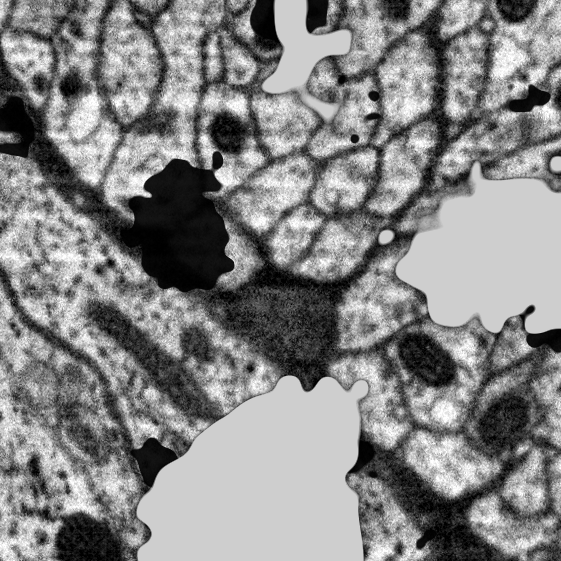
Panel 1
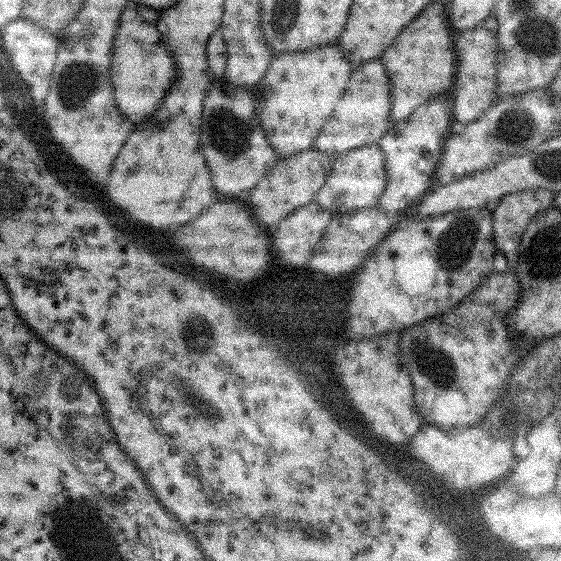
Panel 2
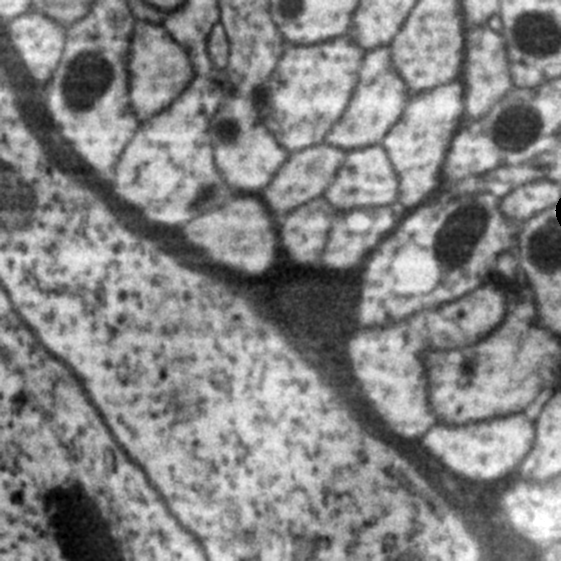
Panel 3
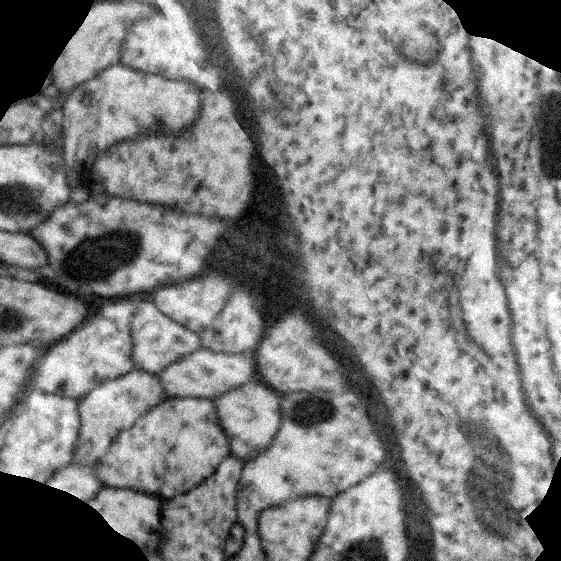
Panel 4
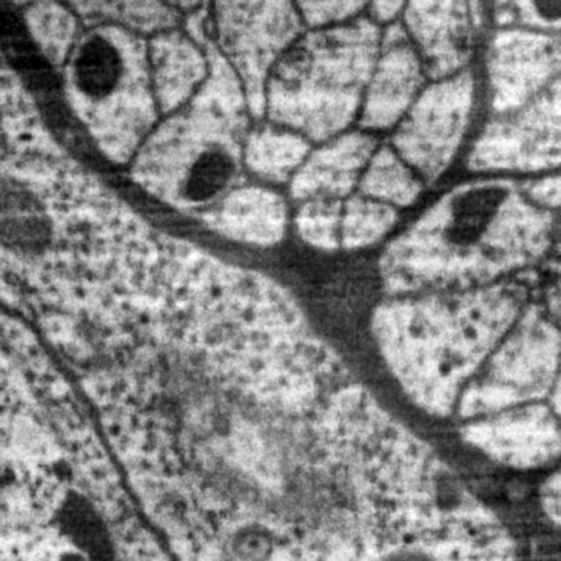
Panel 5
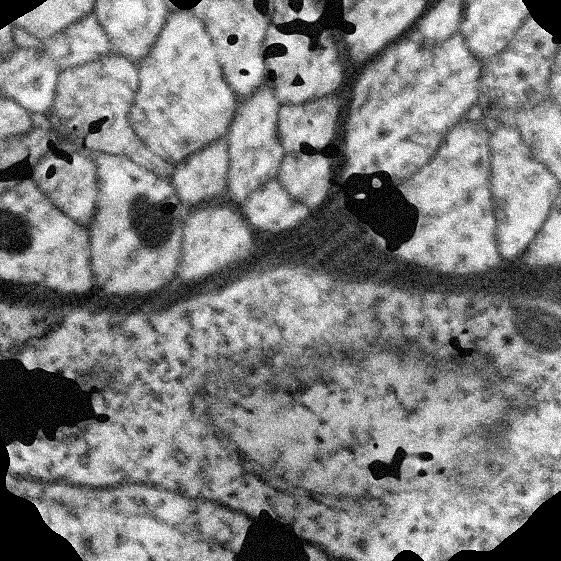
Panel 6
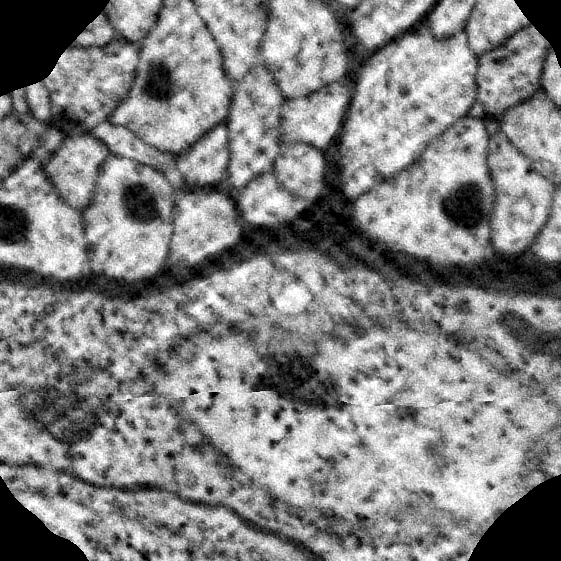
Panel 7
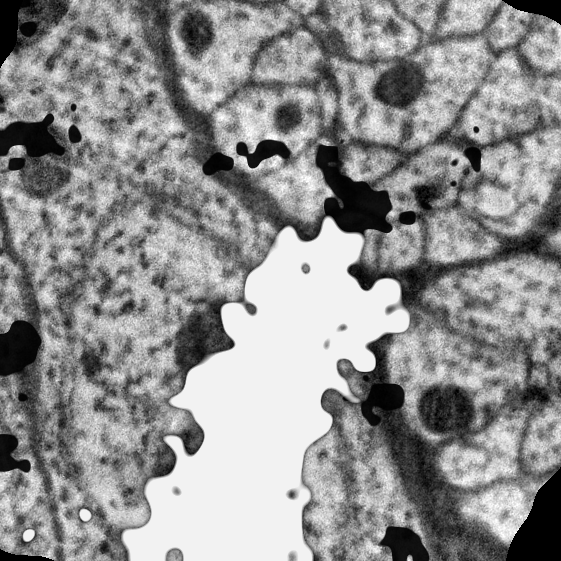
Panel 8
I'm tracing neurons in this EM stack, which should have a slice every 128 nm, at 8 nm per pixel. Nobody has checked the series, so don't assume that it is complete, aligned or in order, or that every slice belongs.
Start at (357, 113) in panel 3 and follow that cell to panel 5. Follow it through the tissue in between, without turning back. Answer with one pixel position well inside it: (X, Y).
(398, 76)

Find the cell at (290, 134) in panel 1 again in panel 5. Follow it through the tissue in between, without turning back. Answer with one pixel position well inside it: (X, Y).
(324, 100)

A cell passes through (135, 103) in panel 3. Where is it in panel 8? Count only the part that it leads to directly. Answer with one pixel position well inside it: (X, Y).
(295, 57)

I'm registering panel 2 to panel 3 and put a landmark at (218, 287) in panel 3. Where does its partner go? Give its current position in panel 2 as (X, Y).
(218, 287)

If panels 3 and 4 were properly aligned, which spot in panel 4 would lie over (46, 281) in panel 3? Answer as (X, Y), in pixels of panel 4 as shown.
(480, 376)

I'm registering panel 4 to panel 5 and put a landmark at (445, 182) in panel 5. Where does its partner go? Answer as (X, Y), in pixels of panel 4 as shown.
(98, 304)

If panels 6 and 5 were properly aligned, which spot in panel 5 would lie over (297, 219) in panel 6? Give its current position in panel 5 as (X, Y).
(333, 245)

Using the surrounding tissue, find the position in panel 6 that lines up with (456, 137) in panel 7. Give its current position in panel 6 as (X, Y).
(460, 130)

